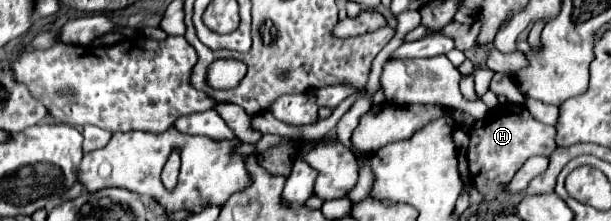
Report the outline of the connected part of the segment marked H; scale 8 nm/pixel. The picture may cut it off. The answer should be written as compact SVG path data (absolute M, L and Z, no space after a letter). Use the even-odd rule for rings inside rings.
M497 105L495 109L487 111L487 115L479 121L475 121L469 127L471 145L467 149L467 161L471 171L471 181L485 197L495 197L501 193L499 185L513 179L513 175L519 171L519 167L535 155L549 157L555 145L555 127L539 123L531 117L527 107L523 105Z

